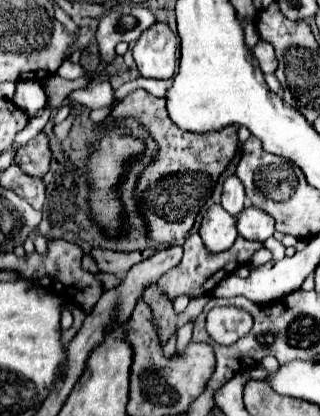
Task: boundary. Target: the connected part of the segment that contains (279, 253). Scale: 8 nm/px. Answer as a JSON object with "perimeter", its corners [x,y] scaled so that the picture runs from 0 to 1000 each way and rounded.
{"perimeter":[[[853,567],[825,582],[825,594],[831,594],[850,608],[853,625],[859,627],[891,618],[891,591]]]}

